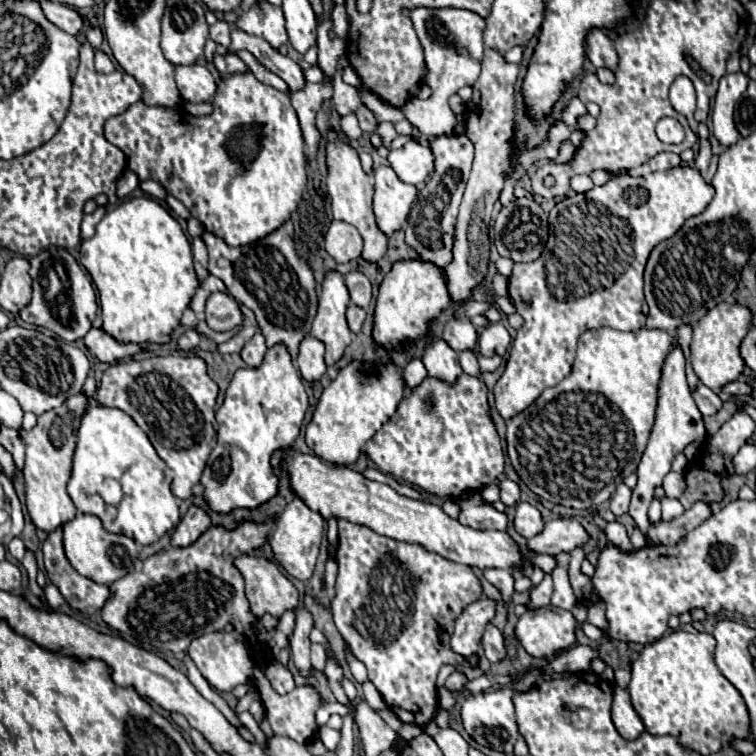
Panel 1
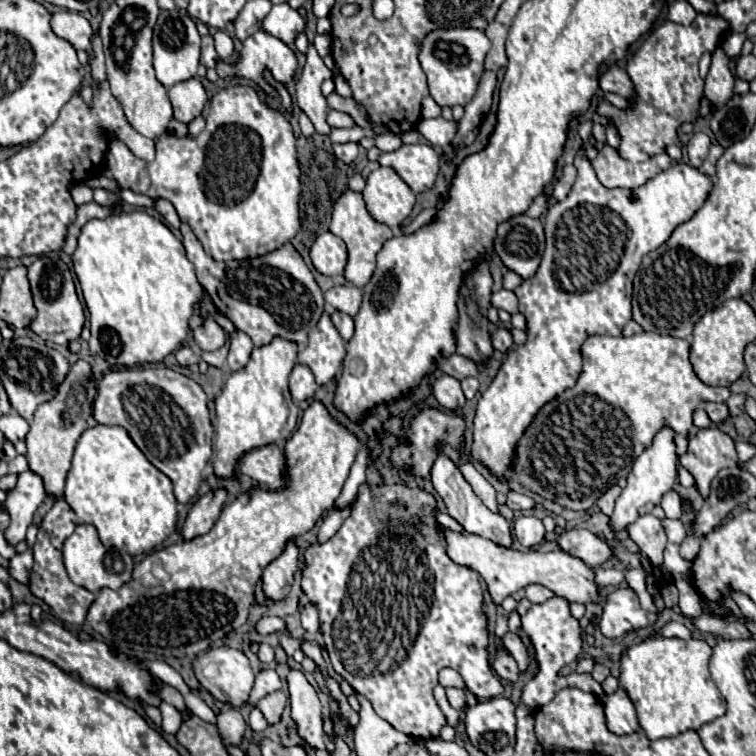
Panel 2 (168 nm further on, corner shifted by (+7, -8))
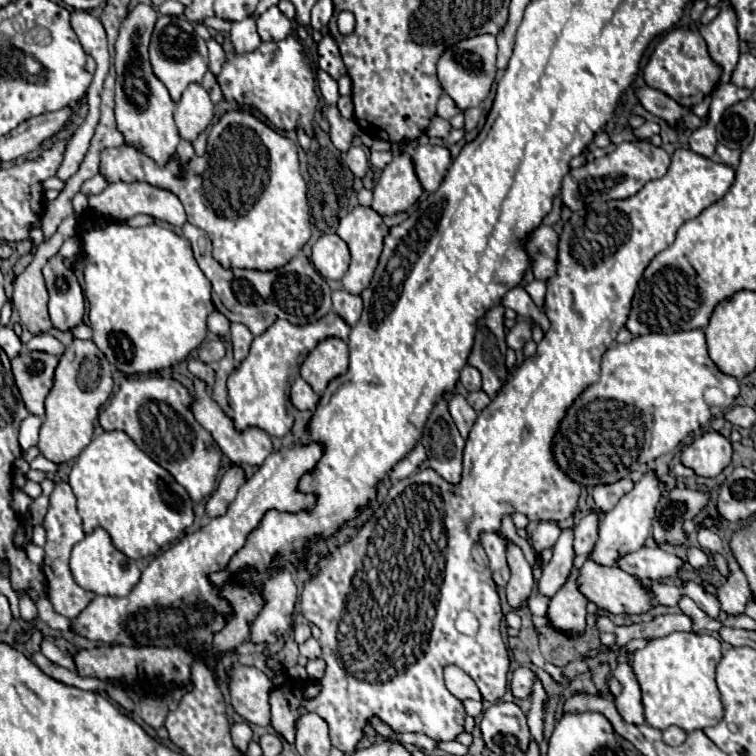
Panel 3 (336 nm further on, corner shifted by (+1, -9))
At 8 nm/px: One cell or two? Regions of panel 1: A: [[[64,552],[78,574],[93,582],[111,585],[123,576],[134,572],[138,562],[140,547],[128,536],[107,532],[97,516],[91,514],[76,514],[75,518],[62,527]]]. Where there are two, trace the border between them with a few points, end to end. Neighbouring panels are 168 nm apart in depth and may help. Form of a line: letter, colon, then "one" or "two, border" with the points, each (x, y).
A: one

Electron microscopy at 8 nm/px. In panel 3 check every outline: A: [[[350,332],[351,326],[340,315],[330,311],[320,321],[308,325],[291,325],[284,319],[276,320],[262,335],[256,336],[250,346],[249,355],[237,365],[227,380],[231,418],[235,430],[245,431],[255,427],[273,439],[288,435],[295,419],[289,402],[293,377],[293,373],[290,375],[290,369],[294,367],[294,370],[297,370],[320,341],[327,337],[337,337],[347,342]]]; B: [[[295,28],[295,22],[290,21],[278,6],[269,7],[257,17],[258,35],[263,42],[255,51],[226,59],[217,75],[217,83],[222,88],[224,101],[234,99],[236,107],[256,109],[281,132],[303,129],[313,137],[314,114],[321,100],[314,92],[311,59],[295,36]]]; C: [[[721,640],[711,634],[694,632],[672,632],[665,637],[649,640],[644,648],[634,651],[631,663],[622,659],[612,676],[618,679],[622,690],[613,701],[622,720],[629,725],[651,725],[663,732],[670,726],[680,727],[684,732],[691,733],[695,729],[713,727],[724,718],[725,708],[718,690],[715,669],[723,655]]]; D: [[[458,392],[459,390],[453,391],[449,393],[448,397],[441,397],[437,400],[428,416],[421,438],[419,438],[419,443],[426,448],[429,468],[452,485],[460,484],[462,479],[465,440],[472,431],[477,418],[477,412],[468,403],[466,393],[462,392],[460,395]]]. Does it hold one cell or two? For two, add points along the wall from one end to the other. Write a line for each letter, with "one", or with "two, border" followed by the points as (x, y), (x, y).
A: one
B: two, border (294, 34), (292, 33), (278, 40), (271, 39), (263, 42)
C: two, border (630, 663), (631, 670), (640, 689), (640, 700), (646, 723)
D: two, border (446, 397), (447, 411), (458, 432), (465, 439)

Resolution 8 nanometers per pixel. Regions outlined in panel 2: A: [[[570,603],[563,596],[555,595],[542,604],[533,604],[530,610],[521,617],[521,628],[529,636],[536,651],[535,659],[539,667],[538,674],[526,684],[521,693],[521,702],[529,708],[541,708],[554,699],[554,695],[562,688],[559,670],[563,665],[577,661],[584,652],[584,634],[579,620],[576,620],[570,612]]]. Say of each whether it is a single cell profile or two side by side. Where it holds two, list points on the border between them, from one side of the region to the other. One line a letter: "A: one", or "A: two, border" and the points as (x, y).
A: one

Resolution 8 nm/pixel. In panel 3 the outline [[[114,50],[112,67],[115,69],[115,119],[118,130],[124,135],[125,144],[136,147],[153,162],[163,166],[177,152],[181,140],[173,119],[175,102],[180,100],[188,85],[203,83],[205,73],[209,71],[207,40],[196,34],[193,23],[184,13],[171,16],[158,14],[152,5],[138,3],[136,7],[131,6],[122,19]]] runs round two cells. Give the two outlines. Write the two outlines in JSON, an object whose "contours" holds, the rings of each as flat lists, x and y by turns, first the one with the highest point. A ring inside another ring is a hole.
{"contours":[[[146,3,129,8,118,28,112,67,115,69,115,119,125,144,136,147,163,166,177,152,181,137,173,119,175,102,164,83,153,74,150,62,149,46,157,16,156,9]],[[184,13,171,16,158,14,150,40,149,54,153,74,164,83,174,102,180,100,180,96,191,83,203,83,205,73,209,71,207,40,196,34,193,23,188,21]]]}

